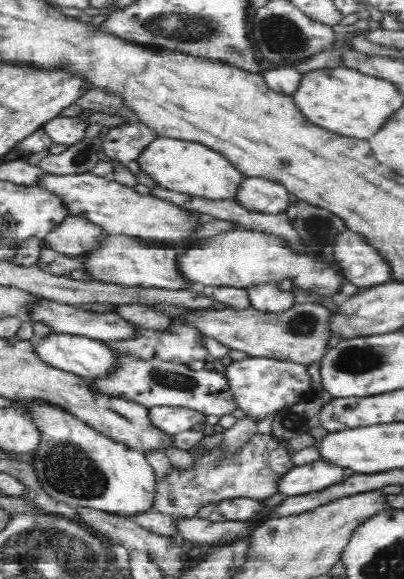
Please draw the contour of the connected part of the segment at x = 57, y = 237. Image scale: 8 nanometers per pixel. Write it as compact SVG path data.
M70 213L44 236L44 247L70 258L86 257L102 250L108 231L88 218Z

